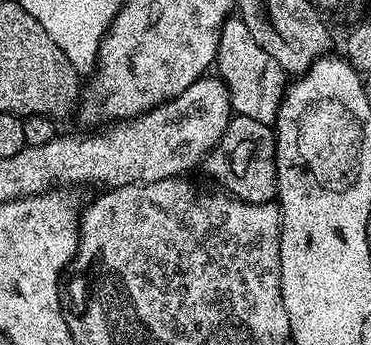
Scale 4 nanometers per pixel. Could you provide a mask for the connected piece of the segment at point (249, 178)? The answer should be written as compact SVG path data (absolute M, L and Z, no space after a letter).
M232 115L225 134L219 144L211 151L205 161L205 169L219 184L224 184L226 191L237 200L244 200L250 204L269 204L276 199L279 186L278 162L276 160L276 144L274 127L265 122L257 122L257 118L245 118Z

